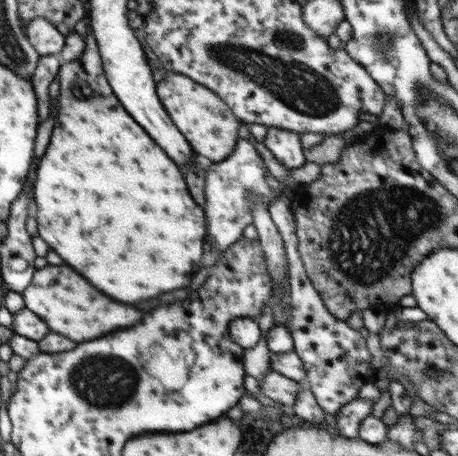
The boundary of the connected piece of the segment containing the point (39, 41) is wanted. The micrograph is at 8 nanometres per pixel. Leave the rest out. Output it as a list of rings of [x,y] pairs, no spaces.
[[[35,18],[29,20],[25,32],[29,43],[41,55],[59,55],[66,42],[64,36],[48,19]]]

